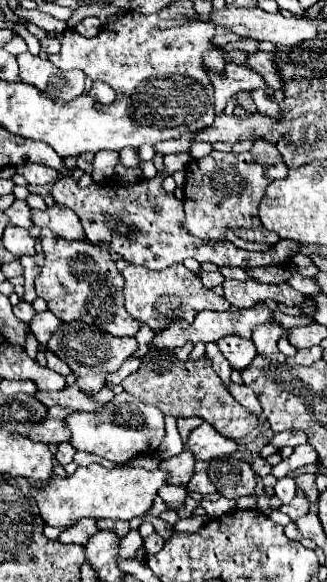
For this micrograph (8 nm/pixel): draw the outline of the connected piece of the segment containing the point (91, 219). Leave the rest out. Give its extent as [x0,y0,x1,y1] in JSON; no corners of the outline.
[51,153,299,269]

